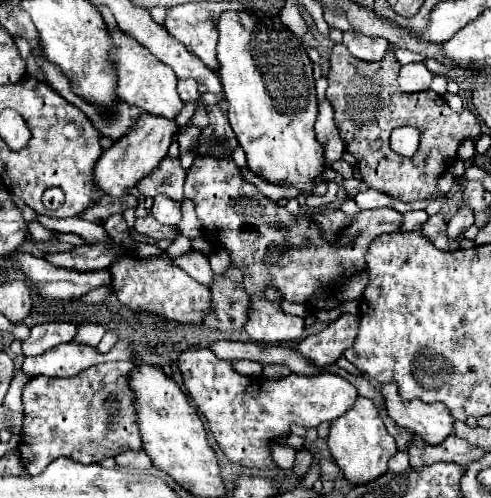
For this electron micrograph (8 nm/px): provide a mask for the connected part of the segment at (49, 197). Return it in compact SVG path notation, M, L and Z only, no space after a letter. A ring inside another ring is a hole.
M49 188L49 192L45 192L43 196L43 204L47 210L57 210L63 204L63 192L59 188Z

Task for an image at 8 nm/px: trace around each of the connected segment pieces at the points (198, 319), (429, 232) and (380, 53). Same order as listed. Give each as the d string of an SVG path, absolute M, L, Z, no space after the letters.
M121 256L121 260L113 262L111 272L113 272L113 292L117 294L119 302L129 308L155 312L181 324L201 324L203 316L211 312L209 288L197 284L197 280L189 278L189 274L181 272L181 268L171 268L171 264L165 262L163 258Z
M435 214L431 216L425 224L423 224L423 234L435 244L435 248L439 250L459 250L459 242L451 240L447 236L447 222L443 218L443 214Z
M343 32L343 44L349 48L349 52L367 62L377 62L385 56L389 42L385 38L373 38L365 36L361 32Z

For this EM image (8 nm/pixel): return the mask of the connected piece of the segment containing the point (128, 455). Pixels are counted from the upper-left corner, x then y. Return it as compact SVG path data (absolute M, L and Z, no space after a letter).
M123 452L121 456L115 456L117 466L131 466L133 470L149 470L153 464L145 452Z

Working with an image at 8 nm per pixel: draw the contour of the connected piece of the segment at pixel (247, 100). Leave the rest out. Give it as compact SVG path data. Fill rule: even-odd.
M225 12L221 14L221 20L217 24L219 28L219 44L217 44L217 60L221 64L219 68L219 78L221 78L221 84L223 84L223 94L225 94L225 100L227 100L227 114L229 114L229 122L231 122L231 128L237 136L237 142L239 146L245 150L245 156L247 156L247 166L253 174L257 174L259 178L271 182L271 184L279 184L279 186L285 186L285 188L297 188L301 196L311 196L313 190L315 190L315 180L319 176L323 176L323 172L327 170L327 162L325 162L325 156L323 156L323 146L317 142L315 138L315 130L313 130L313 124L315 124L315 118L317 118L317 94L315 94L315 80L313 80L313 64L301 44L299 38L295 38L283 24L281 20L275 16L253 16L249 12Z

